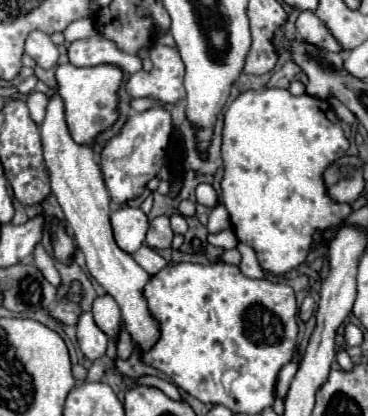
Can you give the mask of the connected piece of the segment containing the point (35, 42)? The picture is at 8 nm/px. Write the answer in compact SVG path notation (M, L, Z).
M32 31L26 39L26 53L42 67L52 69L58 65L58 49L52 43L50 35L42 31Z

